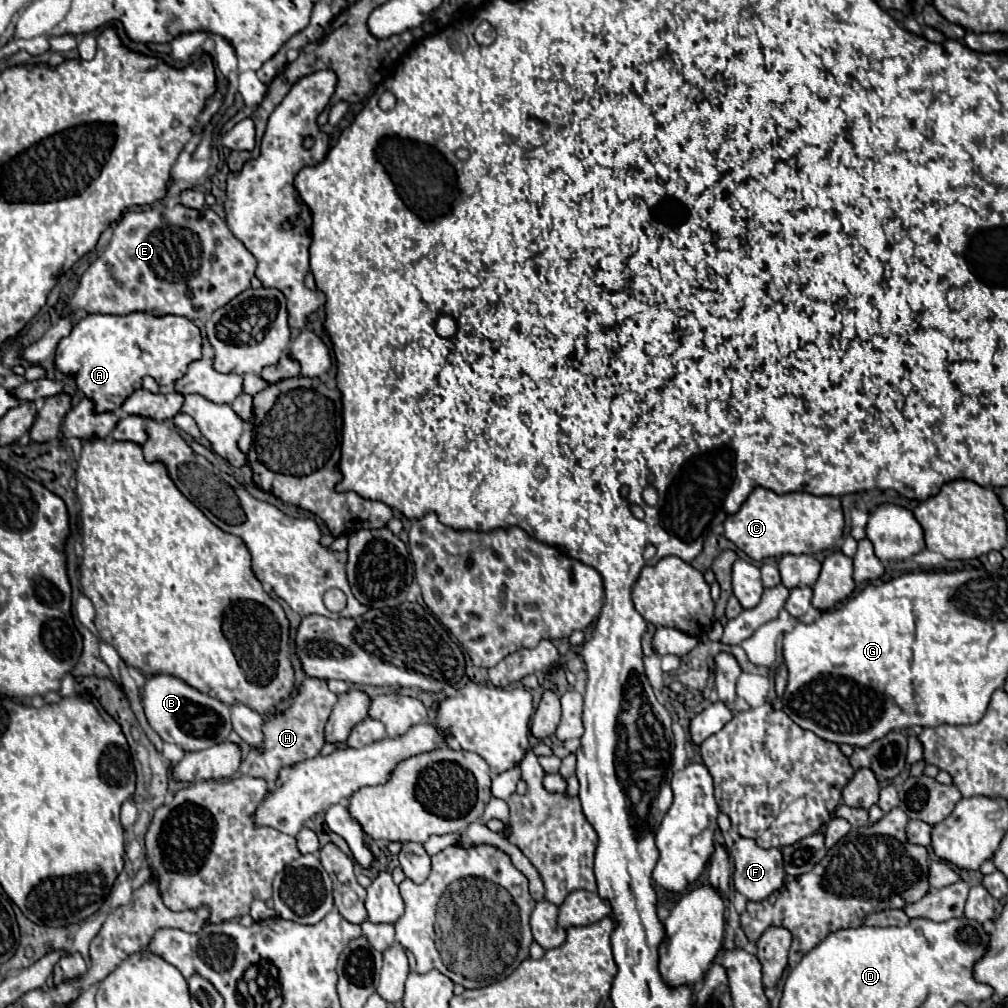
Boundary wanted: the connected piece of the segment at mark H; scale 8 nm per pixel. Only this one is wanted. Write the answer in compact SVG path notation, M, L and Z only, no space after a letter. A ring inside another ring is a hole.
M306 677L304 685L298 689L298 695L294 697L292 705L286 711L276 711L272 713L266 721L264 721L264 737L266 737L266 747L264 753L256 753L252 751L240 765L242 775L248 777L262 777L266 779L270 785L276 783L280 769L284 767L292 767L300 761L312 759L318 755L318 751L324 747L324 725L330 717L330 711L336 703L336 695L326 687L324 679L314 679L314 677Z

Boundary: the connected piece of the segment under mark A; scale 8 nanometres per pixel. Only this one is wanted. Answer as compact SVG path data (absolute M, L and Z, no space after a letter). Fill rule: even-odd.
M130 313L124 317L80 317L70 335L60 339L54 365L60 373L74 377L78 391L82 391L94 403L96 413L104 413L120 409L126 395L142 389L142 379L146 375L156 379L158 385L170 385L178 381L196 359L202 359L202 337L200 329L192 321L176 315L158 319L146 313Z

